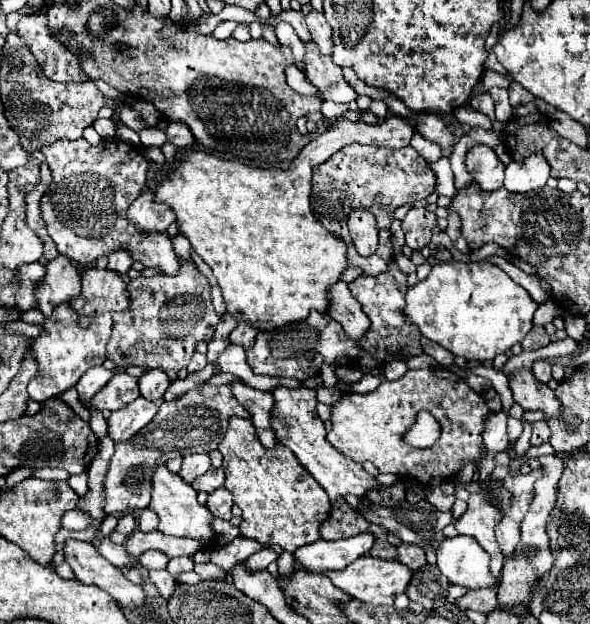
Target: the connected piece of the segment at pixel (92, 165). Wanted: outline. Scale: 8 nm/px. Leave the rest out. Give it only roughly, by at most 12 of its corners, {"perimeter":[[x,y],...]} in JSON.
{"perimeter":[[57,140],[41,218],[61,256],[127,250],[179,272],[167,232],[127,222],[145,188],[139,148]]}

